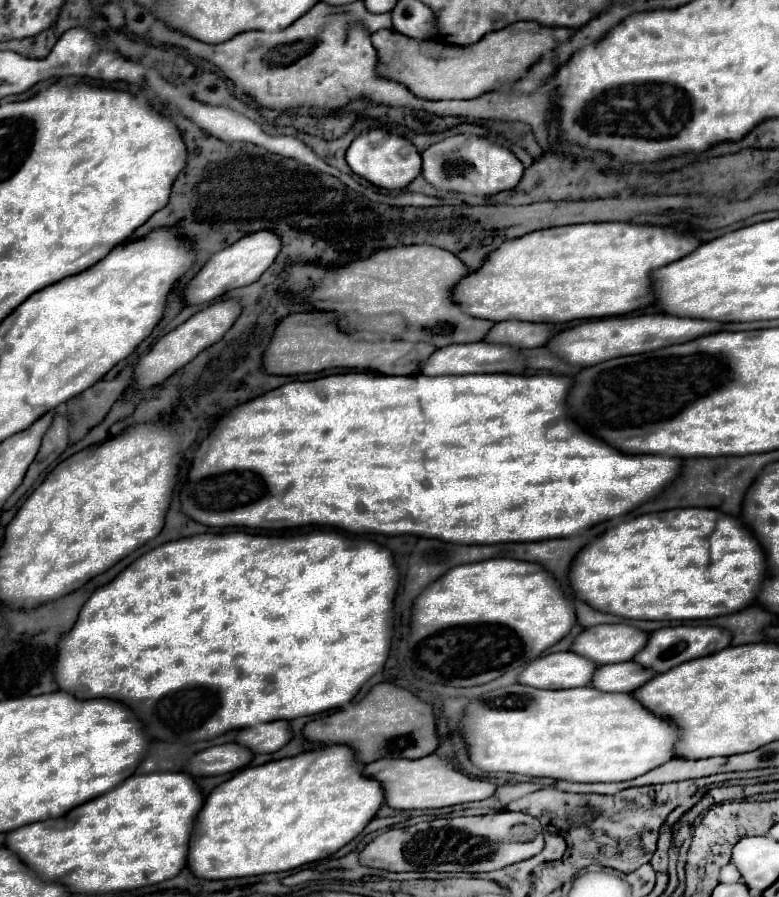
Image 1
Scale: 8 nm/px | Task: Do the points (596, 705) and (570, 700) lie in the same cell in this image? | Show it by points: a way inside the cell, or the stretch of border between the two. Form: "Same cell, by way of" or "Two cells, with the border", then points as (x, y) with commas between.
Same cell, by way of (577, 702)

